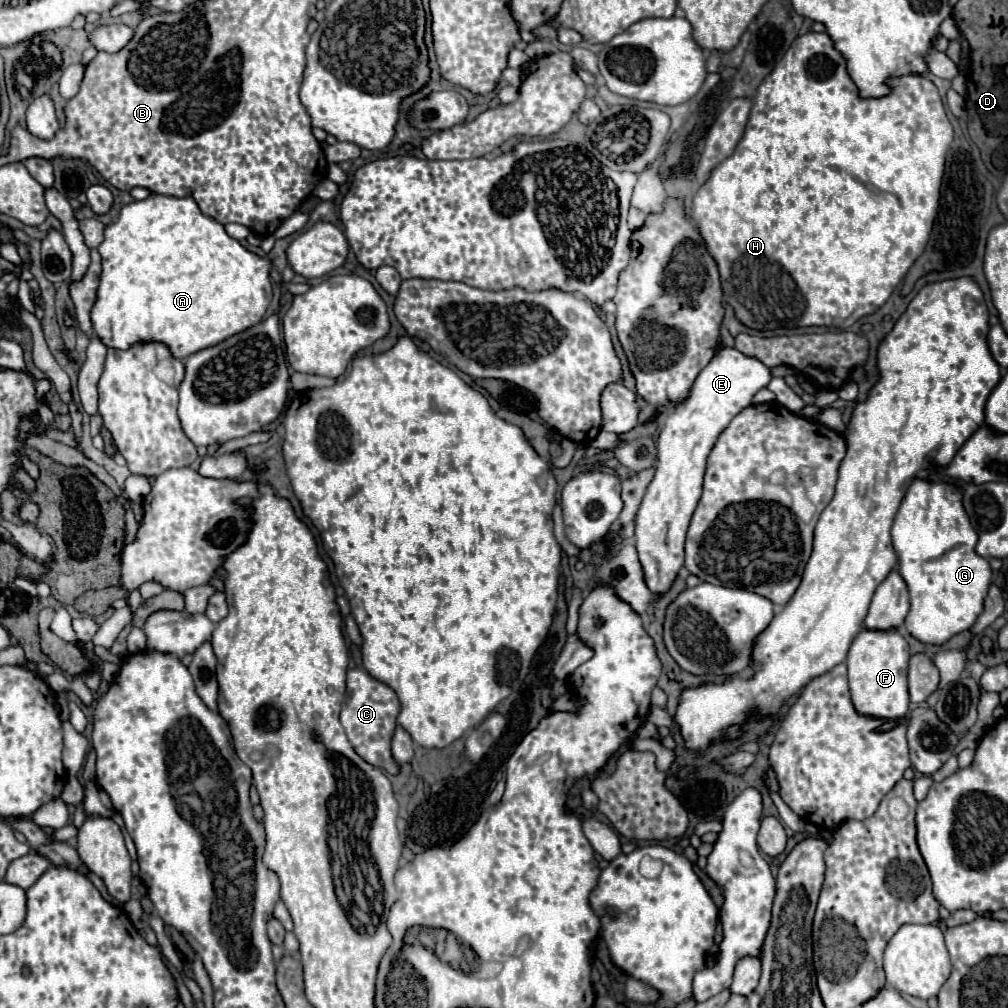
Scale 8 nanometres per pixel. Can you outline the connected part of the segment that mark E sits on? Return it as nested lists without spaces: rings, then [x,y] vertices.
[[[721,347],[715,357],[709,361],[709,365],[697,375],[689,397],[679,403],[677,407],[673,407],[673,411],[667,413],[665,425],[659,433],[659,441],[657,441],[657,465],[655,465],[655,477],[647,487],[647,493],[641,501],[641,507],[637,511],[635,517],[635,537],[637,537],[637,551],[639,551],[639,561],[643,565],[645,571],[645,581],[649,585],[649,589],[655,595],[665,593],[673,579],[677,577],[677,571],[683,567],[683,545],[685,545],[685,533],[691,521],[691,515],[697,507],[697,501],[701,497],[701,485],[703,485],[703,473],[705,473],[705,463],[707,457],[719,437],[719,433],[729,425],[729,421],[743,411],[745,407],[749,407],[753,403],[753,397],[759,389],[767,387],[771,381],[771,367],[763,365],[759,359],[755,357],[747,357],[743,353],[739,353],[735,347]]]

